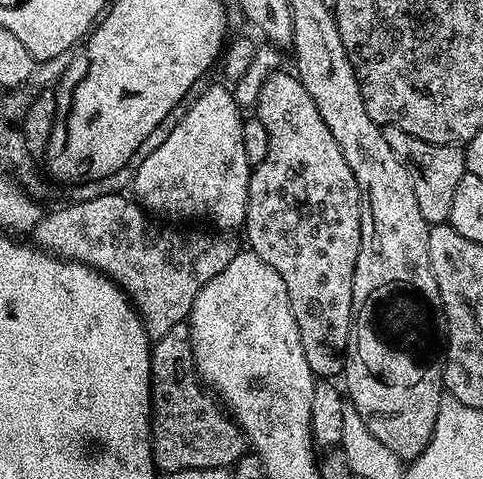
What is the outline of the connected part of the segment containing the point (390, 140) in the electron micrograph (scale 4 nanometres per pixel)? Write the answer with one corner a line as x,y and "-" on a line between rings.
386,127
384,132
387,145
391,145
391,153
395,153
395,157
399,157
409,170
411,185
415,185
415,201
419,201
419,213
423,213
426,223
448,223
459,177
467,173
464,150
452,143
428,143
419,137
411,137
411,133
403,133
403,129

